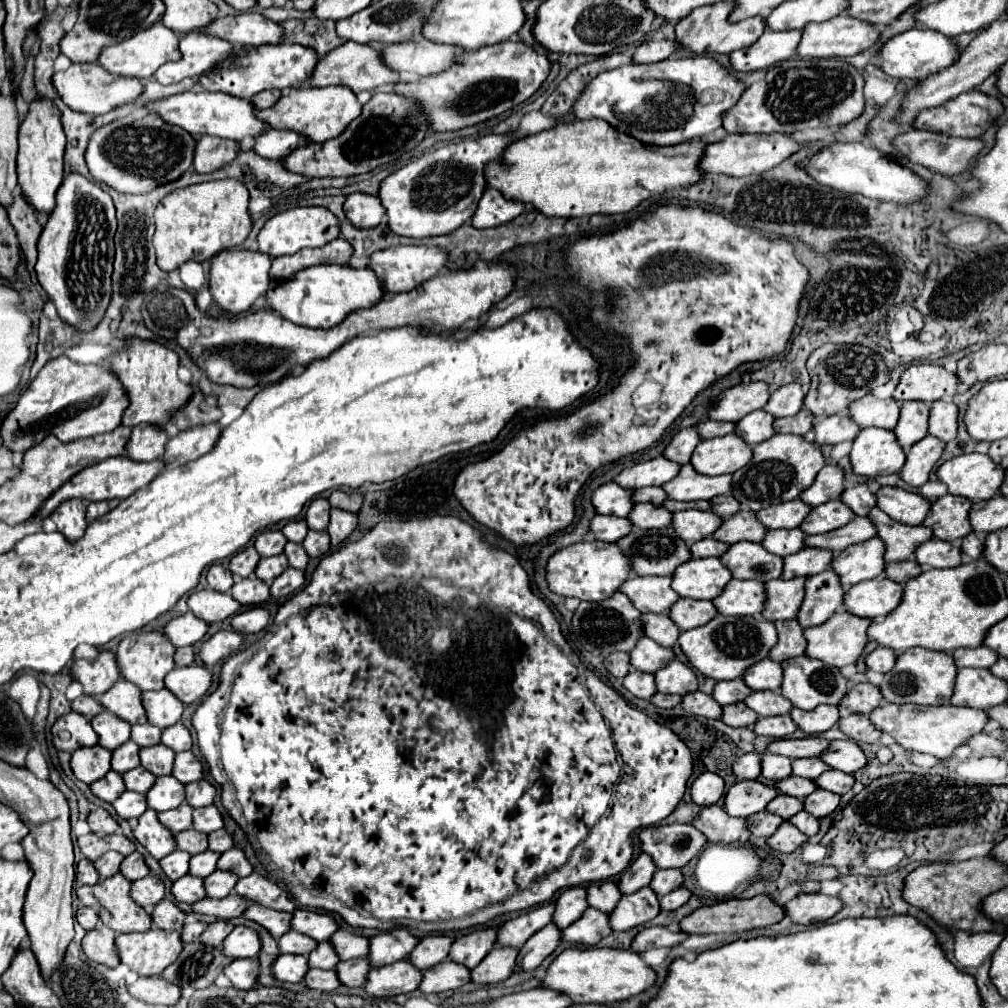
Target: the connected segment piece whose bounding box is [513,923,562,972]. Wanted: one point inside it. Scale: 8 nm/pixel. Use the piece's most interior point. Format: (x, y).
(540, 945)

